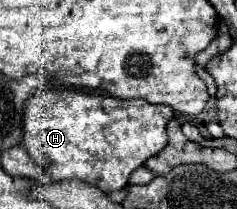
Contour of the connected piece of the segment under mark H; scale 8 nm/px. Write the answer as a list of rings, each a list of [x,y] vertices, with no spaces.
[[[48,88],[30,97],[24,114],[24,146],[32,158],[46,166],[52,180],[78,178],[82,182],[98,186],[102,192],[120,190],[128,184],[128,176],[142,166],[150,156],[158,154],[166,144],[166,124],[172,120],[174,110],[170,106],[150,104],[142,98],[120,100],[112,96],[86,94],[76,89]]]

